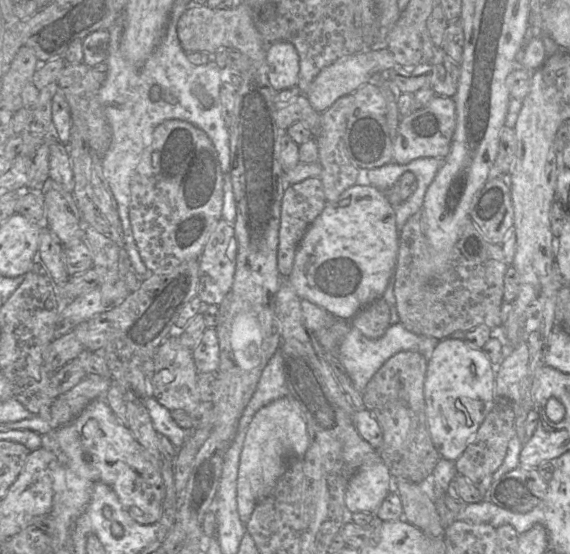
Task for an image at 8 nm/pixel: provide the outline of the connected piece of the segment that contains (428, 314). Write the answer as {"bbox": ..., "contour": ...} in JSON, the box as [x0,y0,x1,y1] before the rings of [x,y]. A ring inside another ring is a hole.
{"bbox":[394,212,507,340],"contour":[[[422,212],[408,218],[399,234],[399,247],[394,272],[395,307],[399,323],[419,336],[430,336],[438,340],[453,332],[467,332],[479,325],[497,332],[502,325],[501,307],[504,275],[507,263],[500,244],[487,241],[468,219],[454,245],[449,258],[434,279],[419,276],[421,259],[427,247],[422,231]]]}

